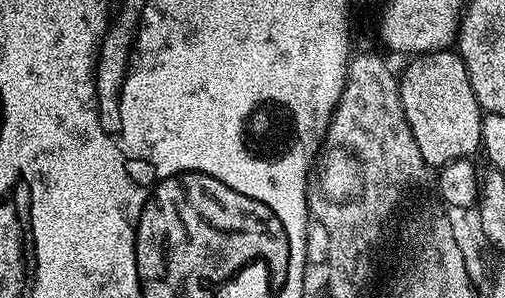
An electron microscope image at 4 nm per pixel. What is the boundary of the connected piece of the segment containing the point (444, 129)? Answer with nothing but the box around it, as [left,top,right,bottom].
[398,48,484,167]

